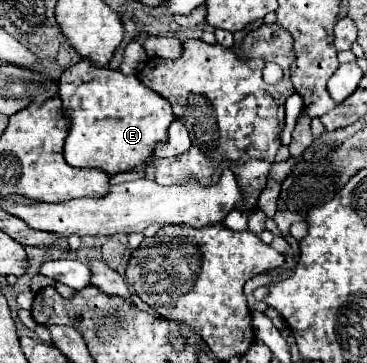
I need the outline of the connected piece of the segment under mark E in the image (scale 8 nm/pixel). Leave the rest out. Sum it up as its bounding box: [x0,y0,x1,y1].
[58,59,174,175]

